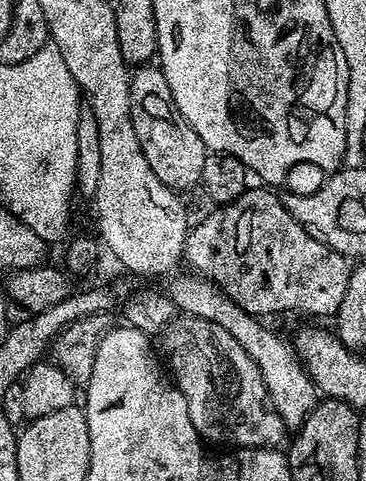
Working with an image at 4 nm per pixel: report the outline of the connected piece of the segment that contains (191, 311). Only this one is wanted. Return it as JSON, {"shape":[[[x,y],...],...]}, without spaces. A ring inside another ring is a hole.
{"shape":[[[188,275],[189,277],[181,277],[173,285],[171,296],[173,302],[177,305],[178,310],[182,314],[191,317],[202,317],[208,321],[213,321],[219,327],[223,327],[223,331],[227,331],[231,335],[231,339],[235,339],[235,343],[239,343],[239,347],[243,347],[243,351],[247,351],[247,355],[255,363],[255,367],[259,367],[259,375],[263,375],[263,383],[269,392],[269,403],[271,408],[281,416],[286,430],[296,431],[300,429],[302,423],[306,421],[313,410],[319,404],[319,394],[317,386],[313,380],[309,378],[309,374],[305,372],[304,365],[297,359],[296,353],[293,351],[292,344],[288,340],[285,341],[277,333],[272,333],[265,325],[260,325],[258,318],[254,314],[249,313],[243,307],[239,307],[231,298],[223,292],[221,286],[214,285],[212,281],[204,280],[196,275]]]}

